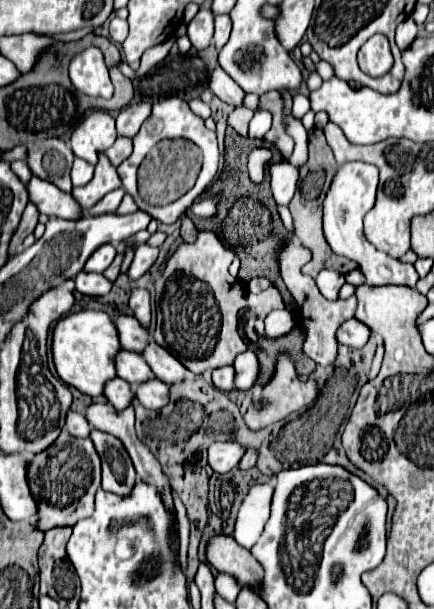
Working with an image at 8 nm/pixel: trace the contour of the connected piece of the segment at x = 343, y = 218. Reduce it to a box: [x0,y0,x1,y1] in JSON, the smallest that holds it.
[324,161,418,287]

